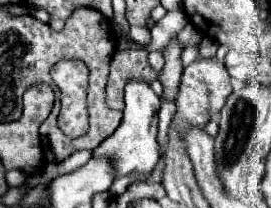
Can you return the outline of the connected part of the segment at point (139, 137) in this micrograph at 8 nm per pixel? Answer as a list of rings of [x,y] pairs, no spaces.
[[[133,81],[125,89],[125,109],[123,109],[123,119],[121,125],[115,129],[115,133],[101,143],[93,151],[95,157],[105,157],[105,151],[115,157],[115,171],[119,175],[129,175],[133,171],[137,173],[151,173],[161,157],[159,143],[157,143],[157,119],[159,113],[159,97],[153,93],[153,89],[143,83],[143,81]]]

